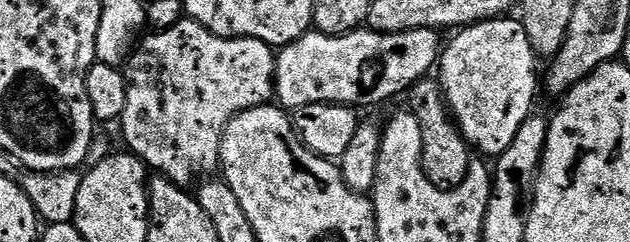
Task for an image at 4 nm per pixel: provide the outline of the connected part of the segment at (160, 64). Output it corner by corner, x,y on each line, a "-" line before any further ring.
182,18
175,26
171,26
171,30
163,30
162,32
153,32
152,34
149,34
149,37
142,39
140,41
139,47
132,53
132,55
129,56
127,61
127,79
125,81
125,89
127,90
127,102
125,103
125,109
123,110
123,114
121,115
120,121
119,121
119,127
121,127
121,132
123,135
125,135
125,144
130,153
136,154
140,159
144,160
146,165
150,169
153,168
155,171
154,173
160,174
162,177
165,177
168,180
172,180
175,184
178,184
180,186
189,186
189,183
192,182
193,179
196,178
196,176
205,176
208,177
210,174
208,172
218,171
218,169
221,168
221,138
225,135
225,128
228,124
231,123
231,121
234,120
234,118
239,115
240,112
245,112
248,110
248,108
260,108
262,104
270,103
274,99
275,96
275,83
274,83
274,76
276,74
276,64
277,61
275,59
275,52
270,45
264,44
263,42
259,42
258,40
252,40
252,38
243,38
242,36
239,37
237,40
228,40
227,38
223,38
222,36
213,36
211,34
211,30
207,30
203,26
199,26
195,21
188,19
188,18

